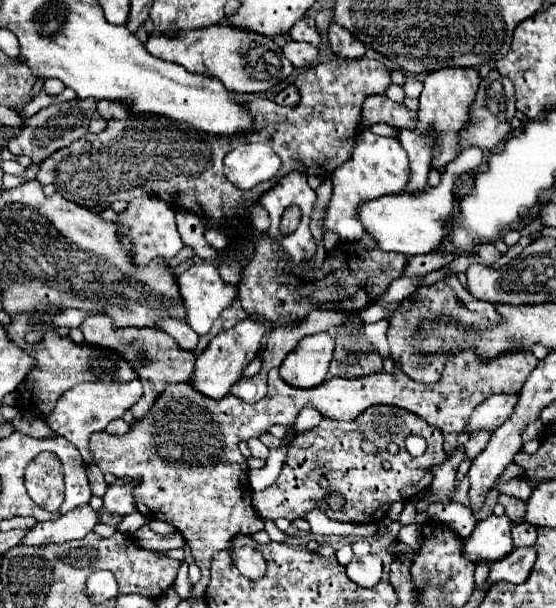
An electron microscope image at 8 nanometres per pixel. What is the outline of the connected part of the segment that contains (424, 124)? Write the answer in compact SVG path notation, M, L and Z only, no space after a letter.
M444 67L430 71L424 79L424 91L420 95L420 109L418 109L418 133L428 133L434 129L436 145L440 151L434 151L432 165L442 171L444 165L456 159L458 153L458 131L468 121L468 107L474 101L476 89L480 83L478 67Z

